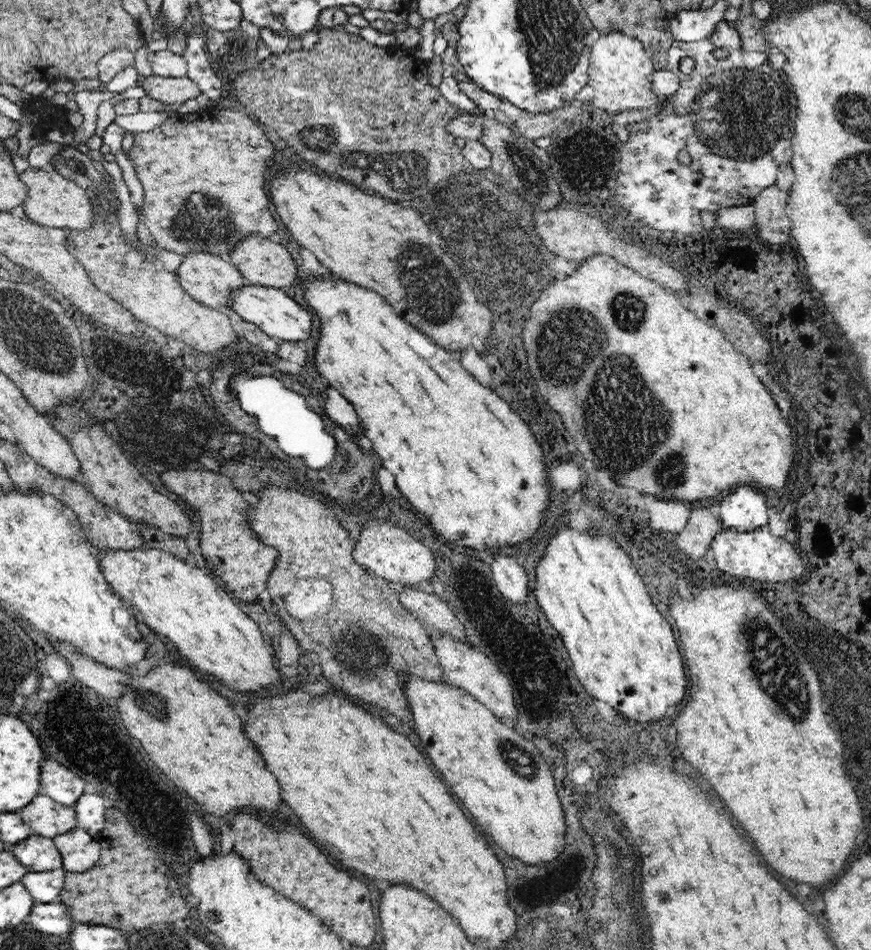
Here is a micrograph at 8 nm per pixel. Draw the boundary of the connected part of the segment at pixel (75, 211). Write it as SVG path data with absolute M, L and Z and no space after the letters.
M50 167L26 168L18 176L28 187L27 199L23 202L25 218L45 227L86 230L94 224L94 206L89 196L78 184L62 177Z

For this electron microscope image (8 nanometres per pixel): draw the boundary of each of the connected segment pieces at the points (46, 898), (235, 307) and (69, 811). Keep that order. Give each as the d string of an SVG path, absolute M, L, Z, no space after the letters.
M56 869L46 872L30 872L21 878L21 883L32 895L34 901L42 903L58 903L65 885L65 870Z
M246 285L232 296L230 309L240 315L244 321L260 327L272 338L288 342L304 342L304 340L312 338L314 316L304 306L300 306L296 300L286 296L282 289Z
M37 794L34 800L23 806L19 815L30 825L34 834L53 839L76 828L75 808L58 804L49 796Z

